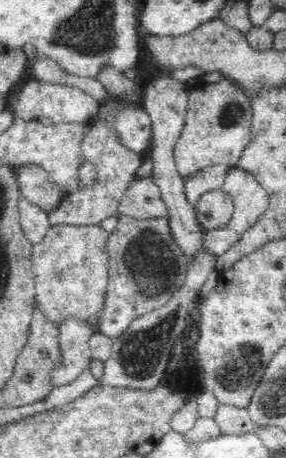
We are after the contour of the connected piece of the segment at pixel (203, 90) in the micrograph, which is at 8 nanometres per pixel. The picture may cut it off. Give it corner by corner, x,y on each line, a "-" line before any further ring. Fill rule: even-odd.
224,77
215,83
192,85
185,125
174,145
173,155
179,174
188,179
193,173
212,165
228,165
236,169
252,139
252,121
251,99
237,82

